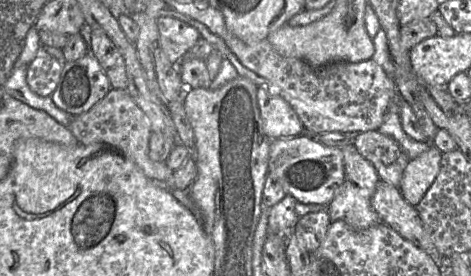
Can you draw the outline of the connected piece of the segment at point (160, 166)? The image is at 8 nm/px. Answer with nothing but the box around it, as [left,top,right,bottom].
[67,88,173,184]

